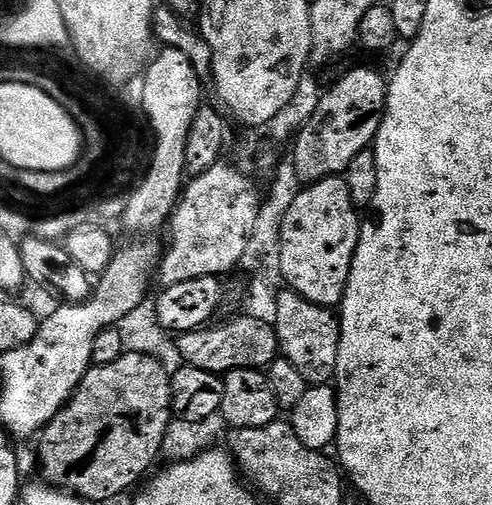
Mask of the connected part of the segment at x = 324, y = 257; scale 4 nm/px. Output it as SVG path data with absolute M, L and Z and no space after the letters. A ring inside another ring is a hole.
M346 177L326 178L300 189L280 230L284 283L305 300L335 308L342 303L361 229L360 211L351 202Z

